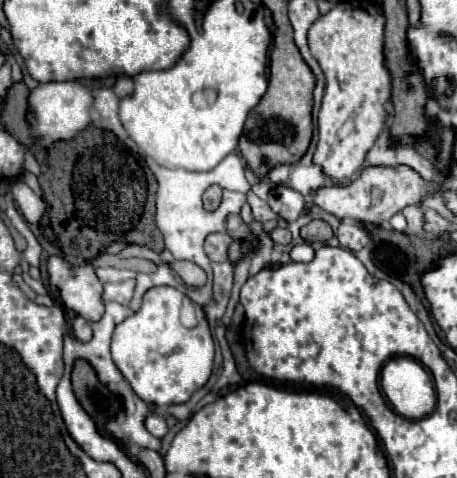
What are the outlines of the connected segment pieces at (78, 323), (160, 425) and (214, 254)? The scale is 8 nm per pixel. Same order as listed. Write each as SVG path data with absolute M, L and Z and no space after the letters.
M76 317L74 319L74 325L72 325L72 331L74 331L74 337L78 339L78 341L90 341L92 339L92 327L90 327L90 323L84 319L84 317Z
M150 413L150 415L146 417L146 429L148 429L154 437L158 437L158 439L162 439L162 437L166 435L166 431L168 431L164 417L154 415L154 413Z
M212 233L206 237L206 255L210 261L228 261L228 247L232 243L232 237L228 233Z

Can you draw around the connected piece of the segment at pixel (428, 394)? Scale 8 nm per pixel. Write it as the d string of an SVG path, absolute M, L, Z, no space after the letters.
M392 357L384 365L384 371L380 377L380 389L384 399L394 407L394 411L406 419L422 419L428 413L432 413L436 407L436 391L430 375L416 359L410 359L410 357Z

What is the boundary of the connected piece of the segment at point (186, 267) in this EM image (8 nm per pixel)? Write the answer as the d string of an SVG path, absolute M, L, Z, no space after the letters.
M172 261L172 263L168 263L168 267L174 273L178 273L186 285L200 287L206 281L206 273L200 267L196 267L196 263L192 263L192 261Z

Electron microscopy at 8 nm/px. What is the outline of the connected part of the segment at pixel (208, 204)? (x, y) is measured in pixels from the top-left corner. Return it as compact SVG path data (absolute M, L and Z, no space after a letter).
M218 185L208 187L204 197L202 197L202 201L204 201L204 209L206 211L214 211L220 205L220 201L222 201L222 189Z

